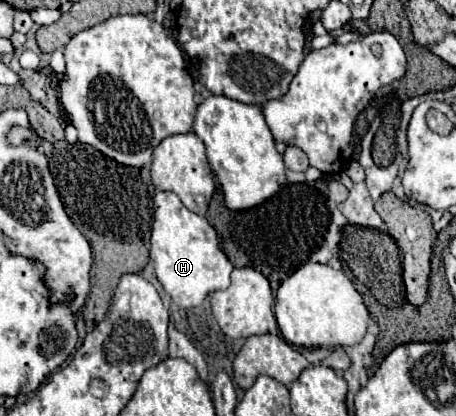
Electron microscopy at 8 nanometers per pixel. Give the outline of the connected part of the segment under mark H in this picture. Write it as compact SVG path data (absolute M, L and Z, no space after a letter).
M157 193L153 213L153 233L151 233L151 259L155 263L155 275L163 285L165 293L185 309L197 307L203 299L229 285L229 275L233 271L231 261L221 251L217 231L209 225L203 215L189 211L177 195Z

